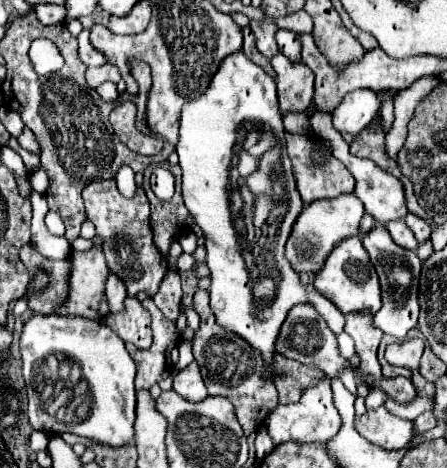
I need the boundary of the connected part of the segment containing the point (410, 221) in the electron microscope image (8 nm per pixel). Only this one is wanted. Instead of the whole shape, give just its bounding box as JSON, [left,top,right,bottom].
[405,214,431,244]

